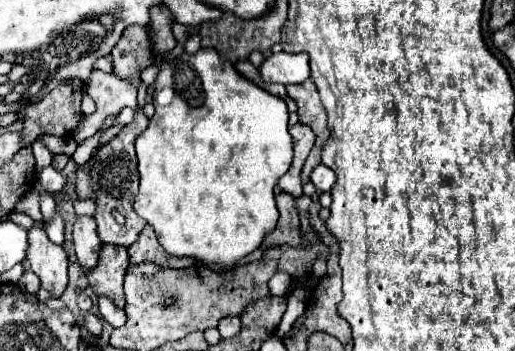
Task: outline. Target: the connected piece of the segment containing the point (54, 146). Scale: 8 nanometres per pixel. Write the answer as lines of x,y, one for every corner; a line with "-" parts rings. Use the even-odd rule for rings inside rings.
50,136
48,140
44,140
44,144
48,146
48,150
52,152
52,154
68,154
68,156
72,156
74,154
74,150
76,150
76,142
72,140
72,136
68,136
68,140
64,140
64,138
60,138
60,136

